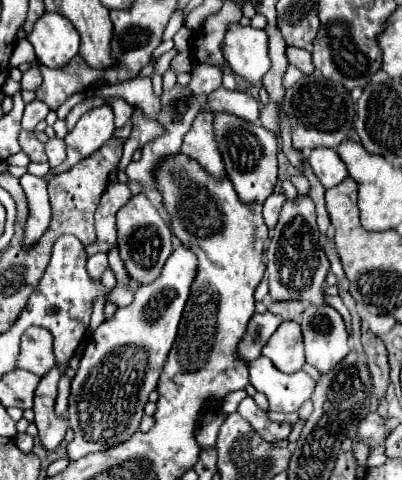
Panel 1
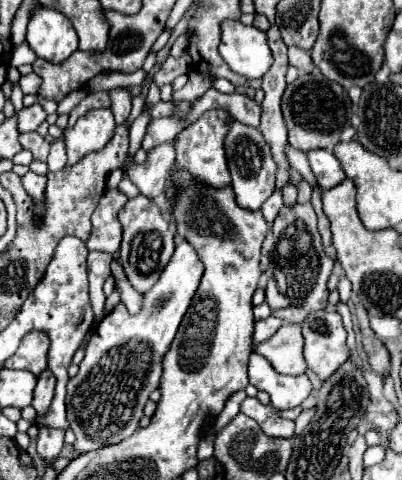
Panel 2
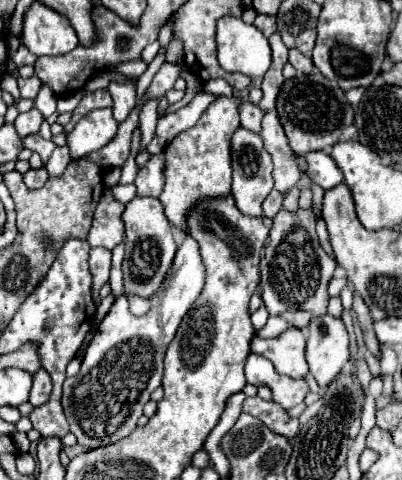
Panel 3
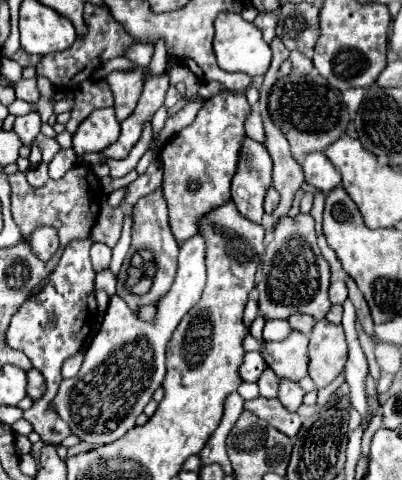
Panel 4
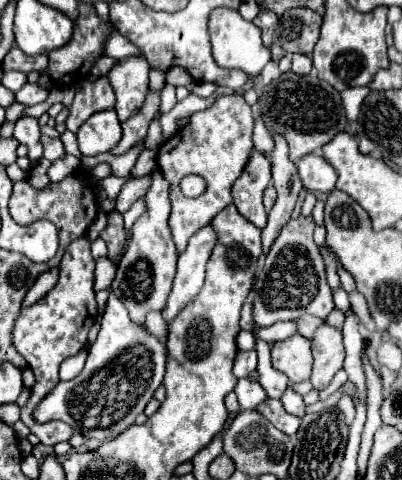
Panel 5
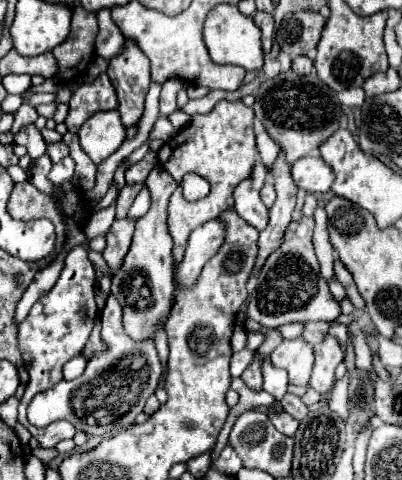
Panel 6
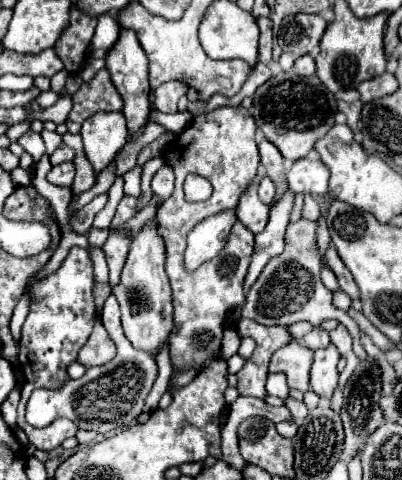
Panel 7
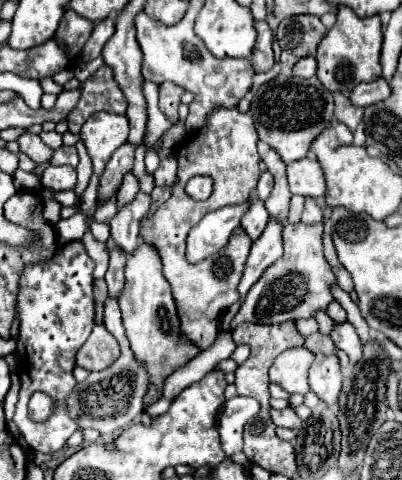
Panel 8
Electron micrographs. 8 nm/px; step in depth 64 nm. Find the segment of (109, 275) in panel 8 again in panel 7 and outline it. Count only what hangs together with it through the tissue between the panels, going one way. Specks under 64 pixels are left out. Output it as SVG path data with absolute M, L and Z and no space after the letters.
M110 230L110 238L102 246L104 254L106 254L106 262L110 266L110 286L112 288L116 284L120 284L120 272L122 272L122 266L128 256L128 248L130 248L128 244L130 242L126 240L126 234L122 230L118 230L118 232Z

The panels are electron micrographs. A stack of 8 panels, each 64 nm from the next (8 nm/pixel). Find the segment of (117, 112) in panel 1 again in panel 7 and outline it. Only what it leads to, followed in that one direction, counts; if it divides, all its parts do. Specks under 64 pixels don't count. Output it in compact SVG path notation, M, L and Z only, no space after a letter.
M120 28L120 40L116 40L116 48L112 48L112 52L106 56L106 68L110 70L112 82L124 100L122 114L126 116L128 132L136 134L148 122L150 86L148 86L148 58L140 48L140 42L136 40L136 34L130 28Z

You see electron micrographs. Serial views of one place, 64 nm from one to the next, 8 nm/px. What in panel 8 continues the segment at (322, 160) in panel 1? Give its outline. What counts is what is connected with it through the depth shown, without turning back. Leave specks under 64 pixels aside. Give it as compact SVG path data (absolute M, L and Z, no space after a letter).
M302 158L288 164L288 184L292 194L300 194L306 198L322 198L326 192L324 174L316 160Z

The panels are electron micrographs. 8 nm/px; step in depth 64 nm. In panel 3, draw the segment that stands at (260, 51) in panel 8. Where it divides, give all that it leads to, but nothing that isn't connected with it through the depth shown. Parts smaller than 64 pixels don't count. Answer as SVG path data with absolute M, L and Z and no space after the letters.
M258 14L256 20L254 20L254 26L258 30L262 30L262 34L266 38L270 38L274 32L276 32L276 18L274 16L264 16L264 14Z

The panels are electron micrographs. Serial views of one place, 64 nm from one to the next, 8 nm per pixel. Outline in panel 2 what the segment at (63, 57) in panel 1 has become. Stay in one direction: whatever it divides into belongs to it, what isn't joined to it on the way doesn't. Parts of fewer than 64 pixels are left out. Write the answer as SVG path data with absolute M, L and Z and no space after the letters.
M44 6L32 12L26 42L38 58L50 62L62 62L78 48L78 36L72 22L62 12Z

